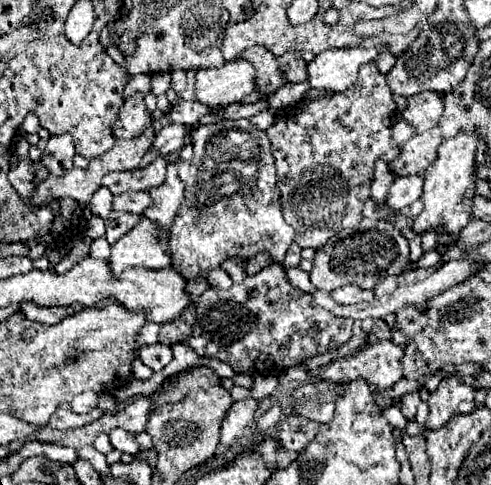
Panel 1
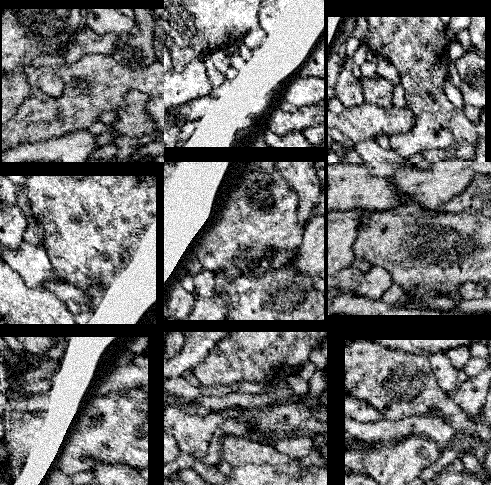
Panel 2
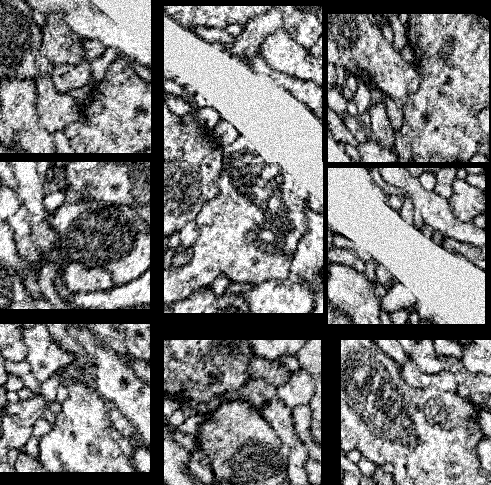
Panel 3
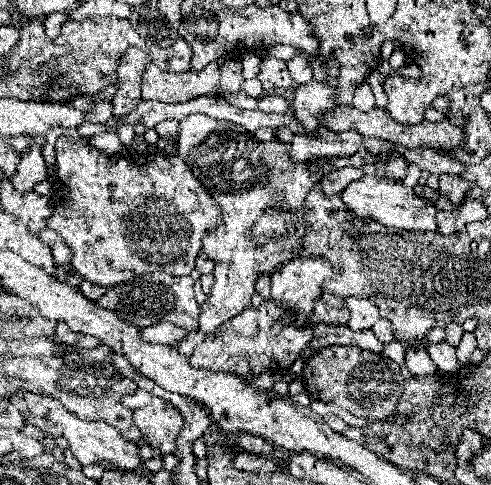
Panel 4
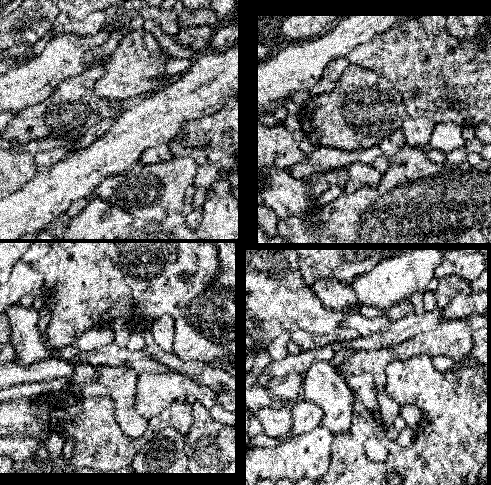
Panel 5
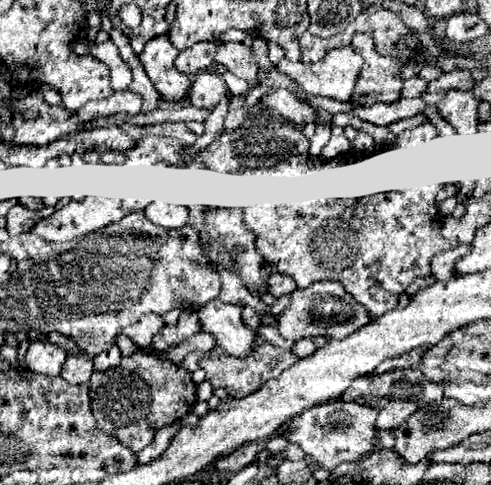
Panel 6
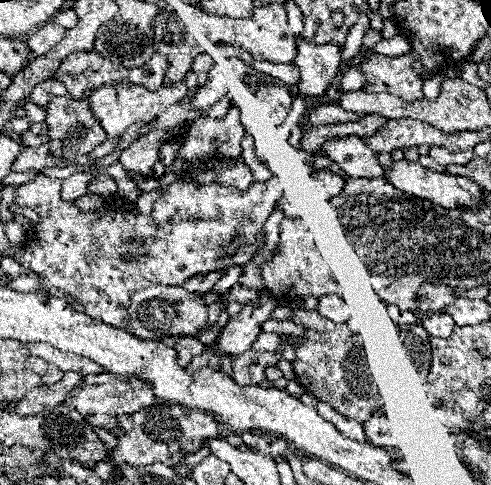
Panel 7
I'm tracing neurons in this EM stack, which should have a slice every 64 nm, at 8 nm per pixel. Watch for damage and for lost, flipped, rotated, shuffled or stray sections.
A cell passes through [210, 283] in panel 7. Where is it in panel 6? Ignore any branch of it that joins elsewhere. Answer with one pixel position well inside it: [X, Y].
[280, 285]

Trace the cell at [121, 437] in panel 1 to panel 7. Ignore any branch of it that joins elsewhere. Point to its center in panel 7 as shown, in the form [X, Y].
[441, 325]

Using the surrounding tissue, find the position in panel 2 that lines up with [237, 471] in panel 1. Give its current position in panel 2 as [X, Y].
[381, 448]

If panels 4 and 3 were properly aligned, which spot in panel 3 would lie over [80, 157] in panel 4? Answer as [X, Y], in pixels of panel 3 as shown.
[127, 84]

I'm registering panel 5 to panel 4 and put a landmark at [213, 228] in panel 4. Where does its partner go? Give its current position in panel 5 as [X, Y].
[202, 247]

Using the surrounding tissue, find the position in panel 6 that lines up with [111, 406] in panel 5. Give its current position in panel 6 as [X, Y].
[380, 61]

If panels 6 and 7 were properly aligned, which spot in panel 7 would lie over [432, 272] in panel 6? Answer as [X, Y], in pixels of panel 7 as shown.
[47, 283]

